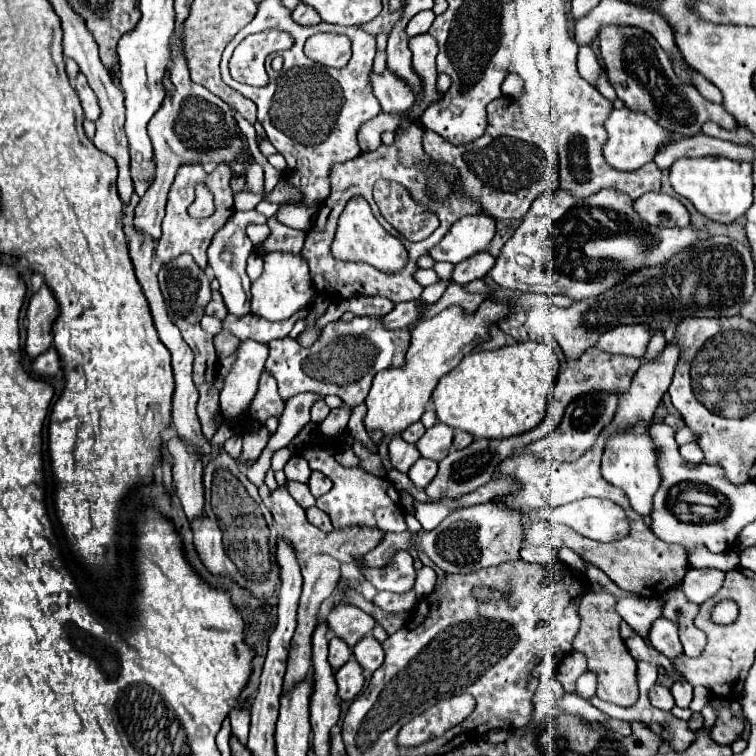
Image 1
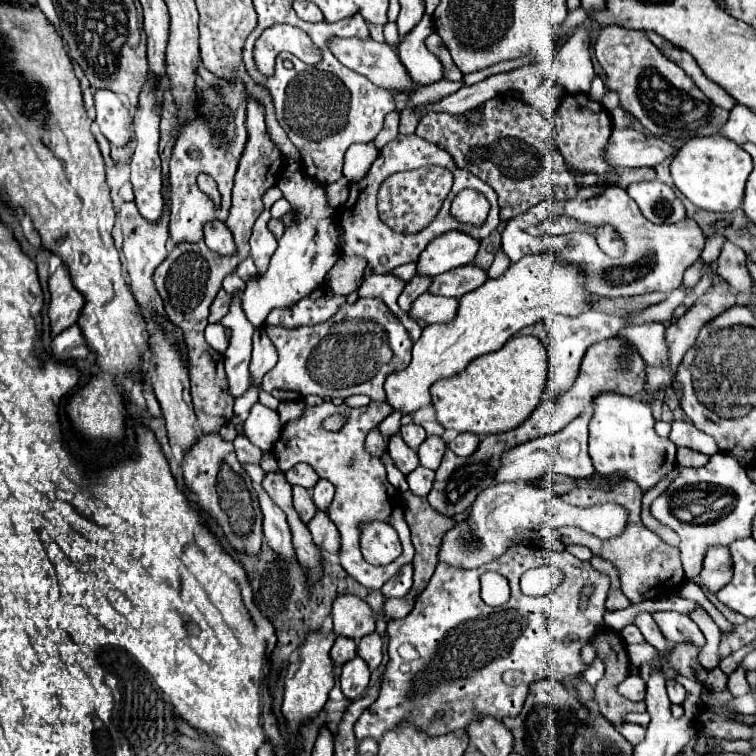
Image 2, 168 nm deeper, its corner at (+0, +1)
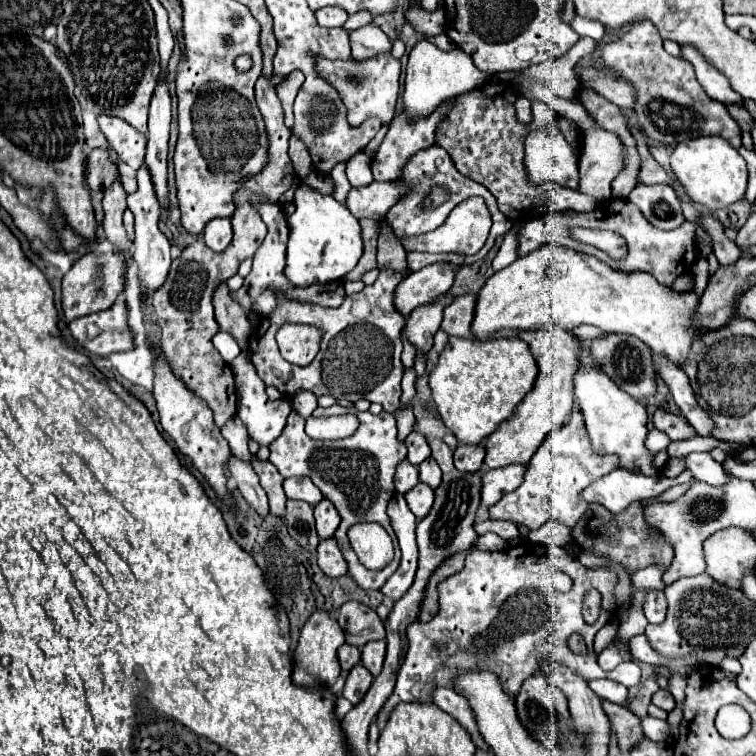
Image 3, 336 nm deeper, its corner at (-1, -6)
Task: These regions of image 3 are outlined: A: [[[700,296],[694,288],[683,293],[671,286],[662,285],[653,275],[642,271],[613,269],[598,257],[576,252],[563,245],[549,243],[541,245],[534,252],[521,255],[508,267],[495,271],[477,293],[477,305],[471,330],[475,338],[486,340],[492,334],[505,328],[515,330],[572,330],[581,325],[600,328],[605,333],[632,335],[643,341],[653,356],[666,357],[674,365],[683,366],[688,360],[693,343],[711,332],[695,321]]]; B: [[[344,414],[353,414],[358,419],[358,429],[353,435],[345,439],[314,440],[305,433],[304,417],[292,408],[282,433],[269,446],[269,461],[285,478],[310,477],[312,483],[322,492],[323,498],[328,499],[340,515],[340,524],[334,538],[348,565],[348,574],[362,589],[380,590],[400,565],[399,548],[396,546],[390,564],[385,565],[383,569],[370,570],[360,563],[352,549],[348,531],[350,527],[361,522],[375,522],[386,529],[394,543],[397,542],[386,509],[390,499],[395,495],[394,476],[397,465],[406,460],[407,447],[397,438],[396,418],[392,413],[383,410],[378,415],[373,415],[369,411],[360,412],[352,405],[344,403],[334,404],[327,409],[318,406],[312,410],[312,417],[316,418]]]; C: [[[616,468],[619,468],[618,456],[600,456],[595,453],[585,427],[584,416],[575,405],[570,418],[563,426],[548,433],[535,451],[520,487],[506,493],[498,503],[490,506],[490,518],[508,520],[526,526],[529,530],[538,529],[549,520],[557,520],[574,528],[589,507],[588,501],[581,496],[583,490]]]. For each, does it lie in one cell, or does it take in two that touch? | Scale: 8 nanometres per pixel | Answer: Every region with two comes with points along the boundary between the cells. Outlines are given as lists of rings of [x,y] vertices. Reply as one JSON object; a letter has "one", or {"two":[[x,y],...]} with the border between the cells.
{"A":"one","B":"one","C":"one"}

